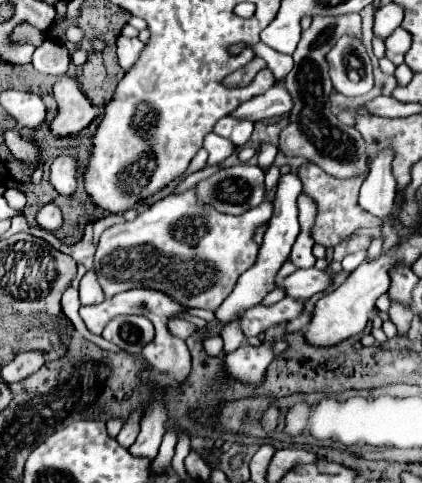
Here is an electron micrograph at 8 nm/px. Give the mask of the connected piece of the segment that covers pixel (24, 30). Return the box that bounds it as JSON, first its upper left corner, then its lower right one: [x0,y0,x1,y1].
[17,23,45,47]

